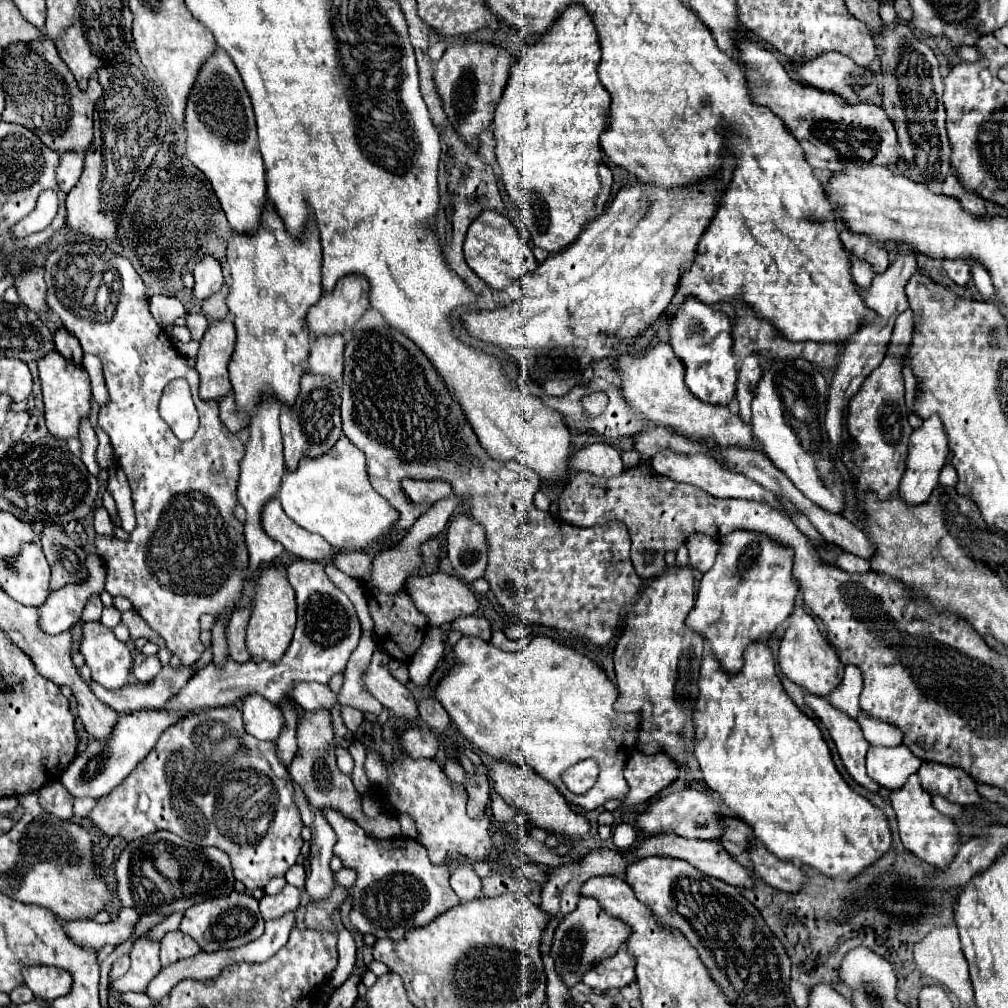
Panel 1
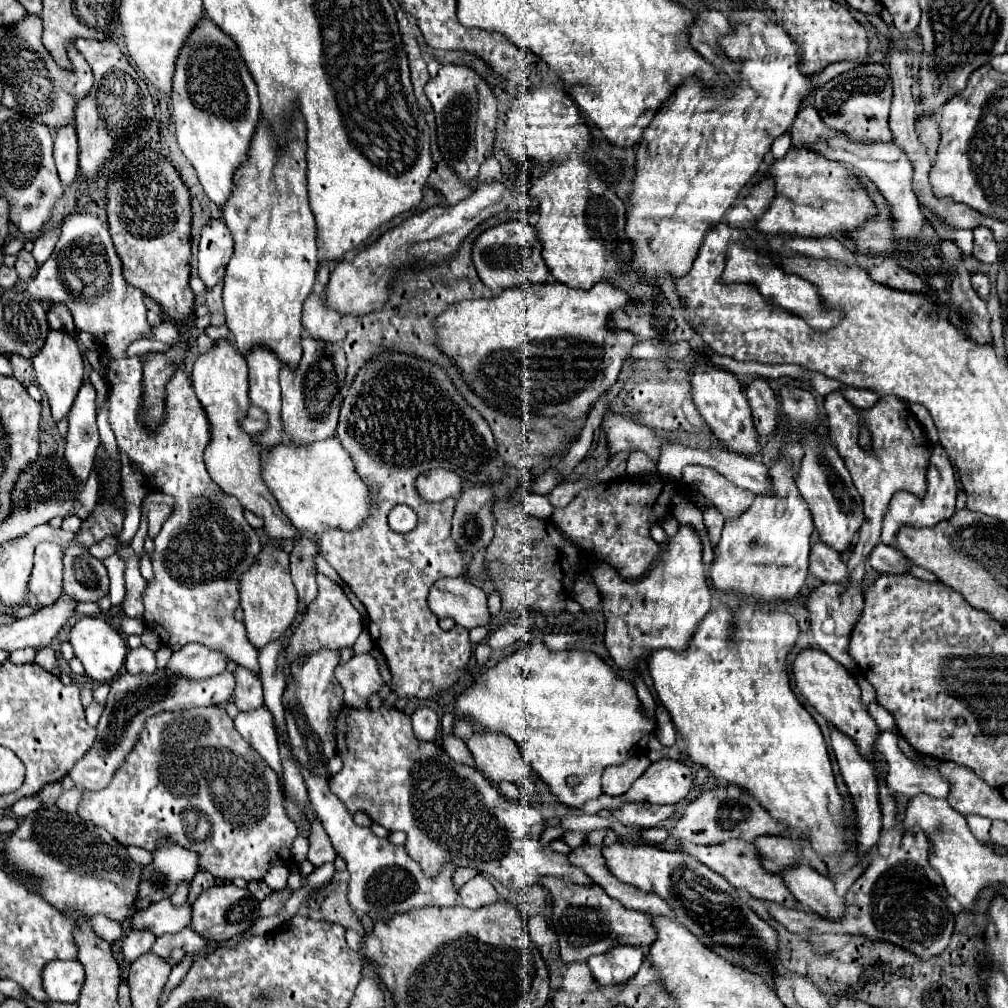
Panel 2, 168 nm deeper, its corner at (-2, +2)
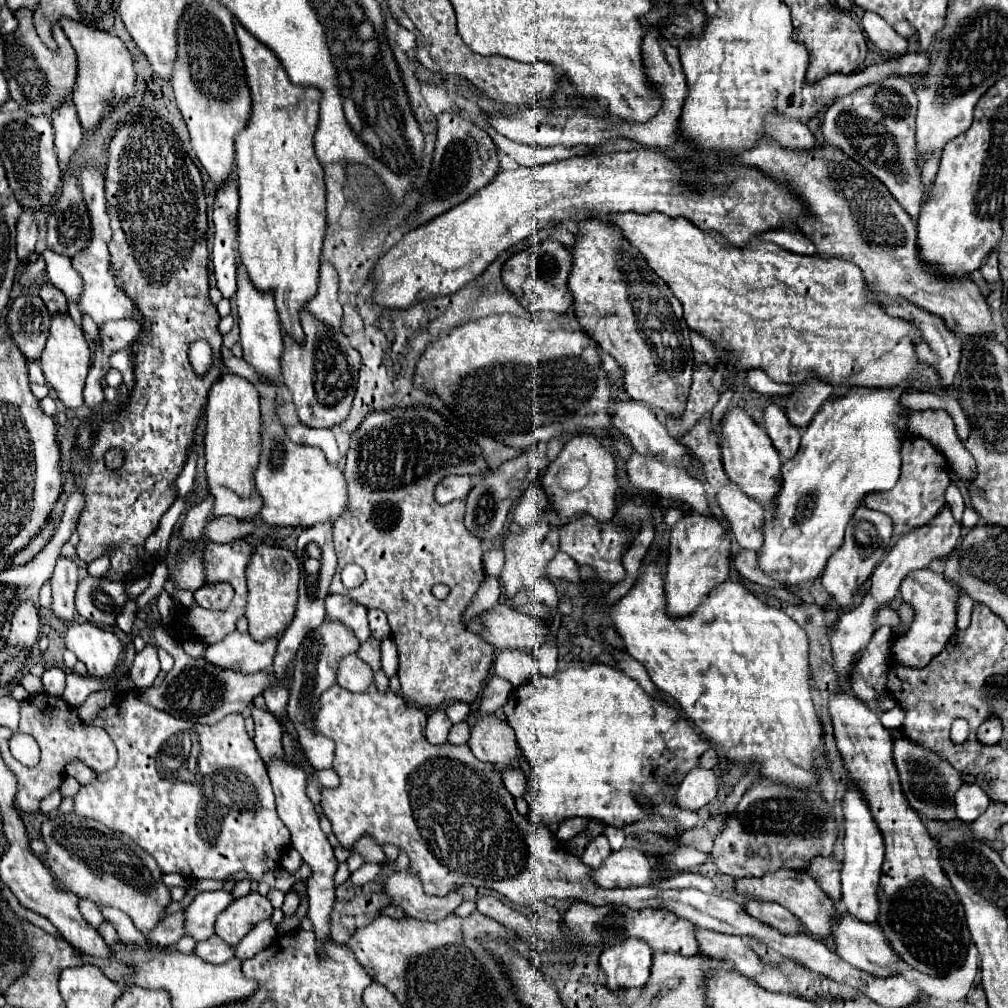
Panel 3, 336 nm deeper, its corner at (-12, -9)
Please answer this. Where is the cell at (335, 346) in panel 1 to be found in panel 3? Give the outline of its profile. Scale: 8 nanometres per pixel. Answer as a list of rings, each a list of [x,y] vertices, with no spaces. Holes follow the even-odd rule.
[[[328,261],[320,265],[320,279],[316,295],[306,303],[306,309],[322,323],[330,323],[330,327],[340,327],[342,323],[342,305],[338,301],[338,273]]]

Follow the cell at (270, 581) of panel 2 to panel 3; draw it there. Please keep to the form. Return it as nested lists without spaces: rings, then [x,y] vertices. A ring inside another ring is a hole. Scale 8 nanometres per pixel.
[[[258,545],[246,567],[248,577],[248,605],[246,619],[250,635],[256,641],[282,635],[290,625],[298,599],[298,561],[292,551],[276,545]]]

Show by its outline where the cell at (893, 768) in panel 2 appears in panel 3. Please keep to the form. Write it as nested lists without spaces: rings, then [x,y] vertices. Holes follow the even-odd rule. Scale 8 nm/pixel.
[[[962,785],[958,789],[958,795],[956,795],[956,801],[954,801],[954,807],[956,807],[956,813],[962,821],[970,823],[974,821],[976,817],[980,817],[986,807],[990,805],[990,797],[978,787],[978,785]]]

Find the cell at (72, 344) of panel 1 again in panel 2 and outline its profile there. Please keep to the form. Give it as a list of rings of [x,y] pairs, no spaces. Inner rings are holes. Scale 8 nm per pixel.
[[[54,304],[48,310],[48,324],[56,332],[66,332],[70,336],[76,336],[76,326],[72,322],[72,314],[62,304]]]

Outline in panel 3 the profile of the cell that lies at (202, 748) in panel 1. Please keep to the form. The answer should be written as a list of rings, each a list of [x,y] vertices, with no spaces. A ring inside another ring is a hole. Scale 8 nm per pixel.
[[[118,691],[116,699],[108,707],[104,707],[94,719],[84,721],[88,727],[102,727],[112,737],[112,741],[118,749],[118,763],[110,771],[96,773],[96,779],[92,783],[80,787],[78,795],[74,797],[74,811],[82,817],[104,823],[106,827],[110,827],[114,831],[122,831],[122,833],[130,835],[130,839],[134,839],[144,851],[148,851],[158,861],[158,865],[164,873],[180,873],[182,877],[186,877],[190,881],[226,879],[228,875],[236,875],[240,871],[248,873],[246,877],[250,881],[260,881],[266,871],[278,869],[280,867],[280,857],[290,845],[290,831],[284,827],[284,823],[276,815],[276,803],[274,803],[274,793],[272,793],[270,779],[268,779],[268,773],[266,773],[266,765],[262,763],[262,759],[260,759],[260,755],[254,747],[252,737],[246,733],[244,717],[242,715],[228,715],[226,719],[222,719],[220,723],[216,723],[212,727],[210,725],[196,725],[192,721],[184,721],[184,719],[178,719],[178,717],[166,713],[166,711],[150,707],[146,701],[142,701],[134,693],[136,691],[122,691],[122,693]]]

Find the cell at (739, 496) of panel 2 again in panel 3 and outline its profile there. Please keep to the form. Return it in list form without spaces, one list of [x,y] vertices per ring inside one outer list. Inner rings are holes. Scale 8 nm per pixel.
[[[732,485],[720,487],[716,499],[720,503],[724,517],[730,521],[738,545],[746,551],[760,553],[764,543],[762,535],[762,527],[766,521],[764,509],[754,499],[742,495],[742,491],[738,491],[738,487]]]

